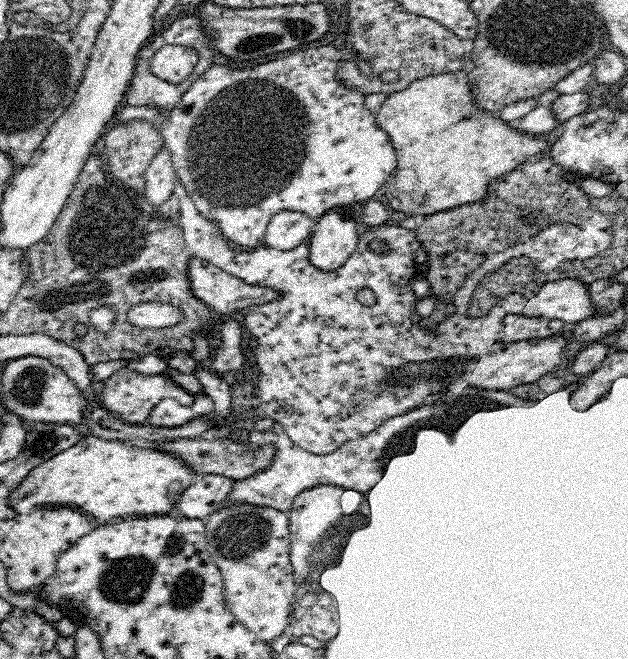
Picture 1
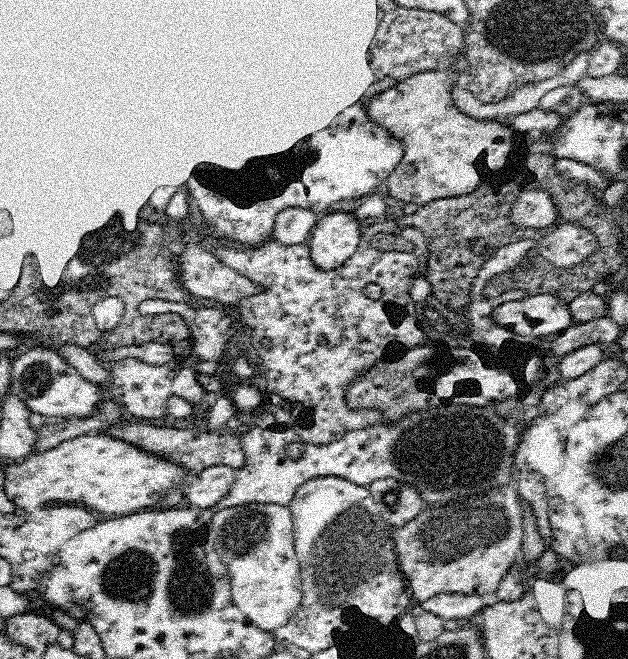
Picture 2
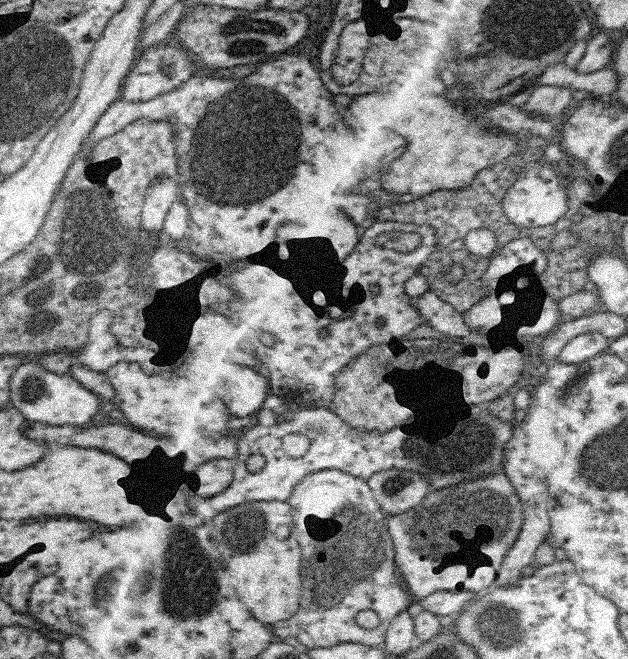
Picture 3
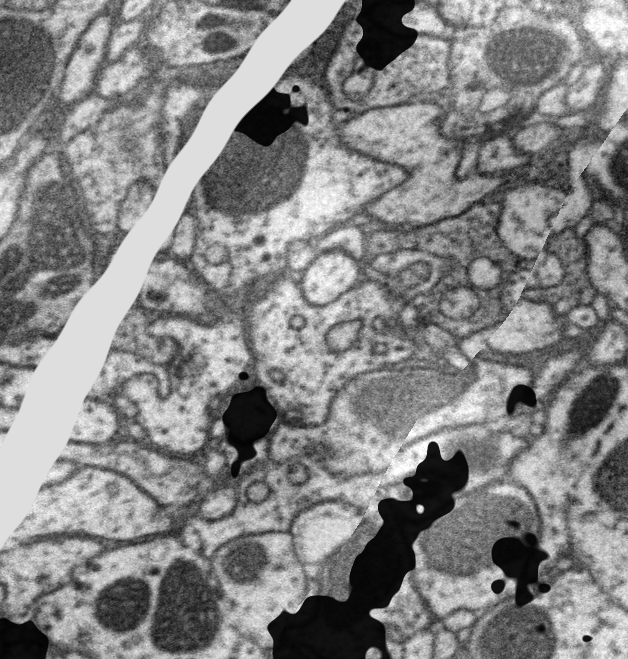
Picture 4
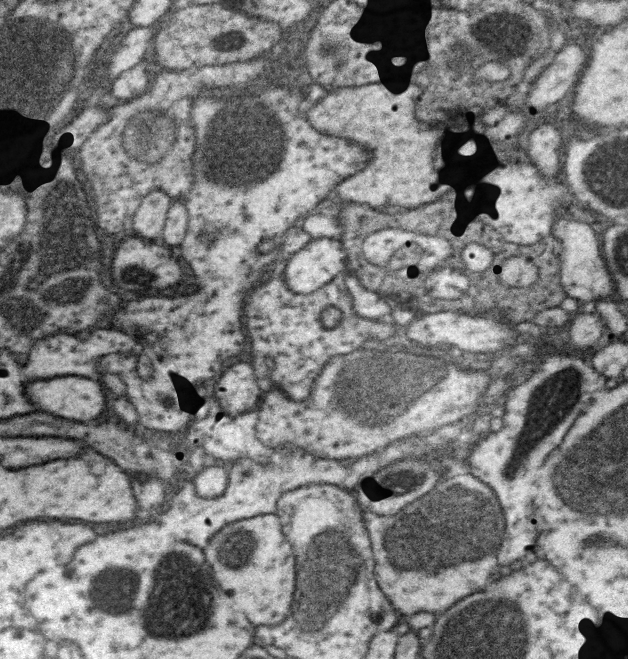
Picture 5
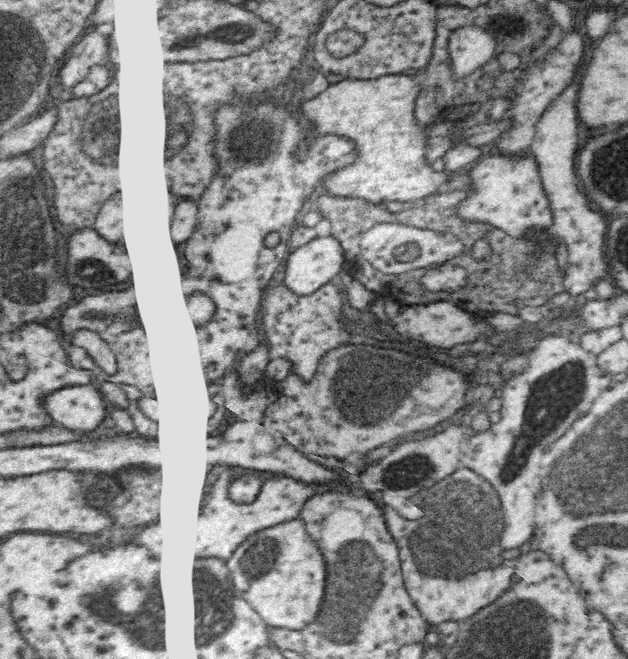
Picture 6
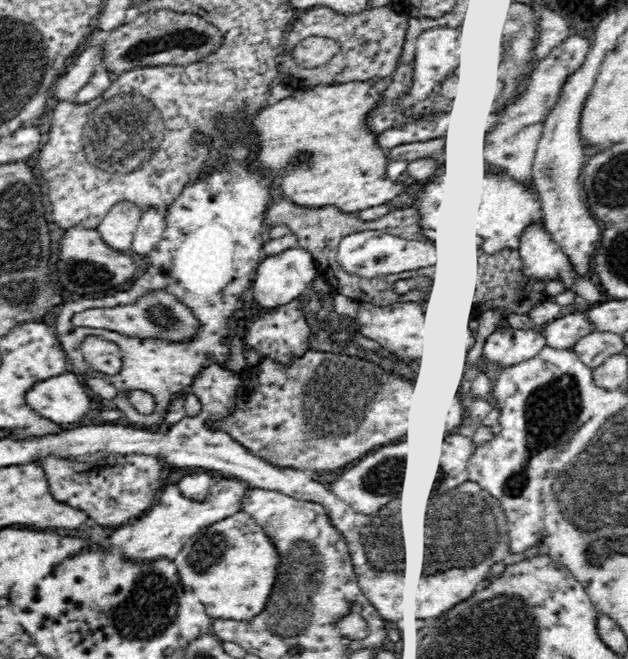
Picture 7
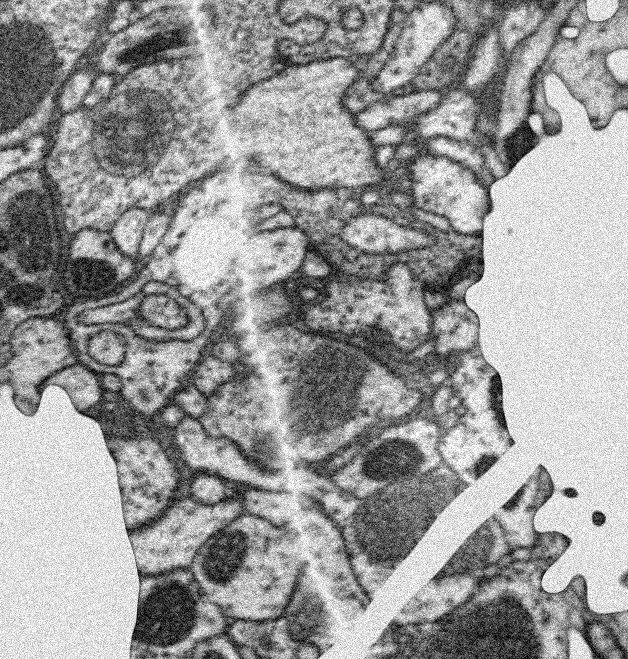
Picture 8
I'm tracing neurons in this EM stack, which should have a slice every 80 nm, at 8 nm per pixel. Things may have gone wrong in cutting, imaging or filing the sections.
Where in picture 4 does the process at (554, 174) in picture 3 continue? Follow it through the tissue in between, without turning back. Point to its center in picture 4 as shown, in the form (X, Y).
(536, 220)

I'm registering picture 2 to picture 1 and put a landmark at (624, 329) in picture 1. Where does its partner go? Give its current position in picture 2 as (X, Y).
(617, 338)

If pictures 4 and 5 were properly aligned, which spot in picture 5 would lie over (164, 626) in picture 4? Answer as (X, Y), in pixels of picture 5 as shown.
(160, 609)

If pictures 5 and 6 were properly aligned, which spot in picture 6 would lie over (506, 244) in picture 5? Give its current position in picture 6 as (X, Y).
(514, 237)

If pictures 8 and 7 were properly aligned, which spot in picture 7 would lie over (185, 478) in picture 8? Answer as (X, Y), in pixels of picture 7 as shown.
(175, 479)

